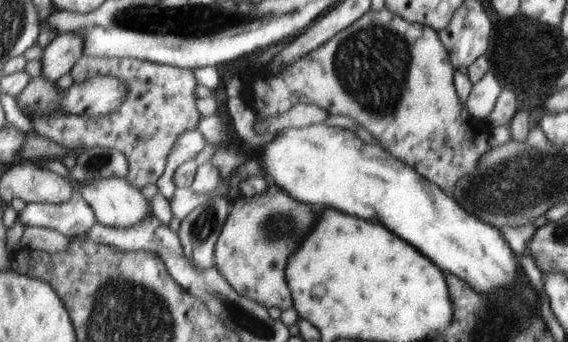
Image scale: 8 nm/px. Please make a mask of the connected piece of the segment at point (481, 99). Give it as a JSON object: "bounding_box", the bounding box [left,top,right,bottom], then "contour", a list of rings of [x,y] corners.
{"bounding_box":[465,71,503,120],"contour":[[[488,71],[477,84],[473,85],[471,94],[465,102],[465,107],[473,117],[487,120],[495,109],[502,90],[503,88],[495,78],[495,74]]]}

